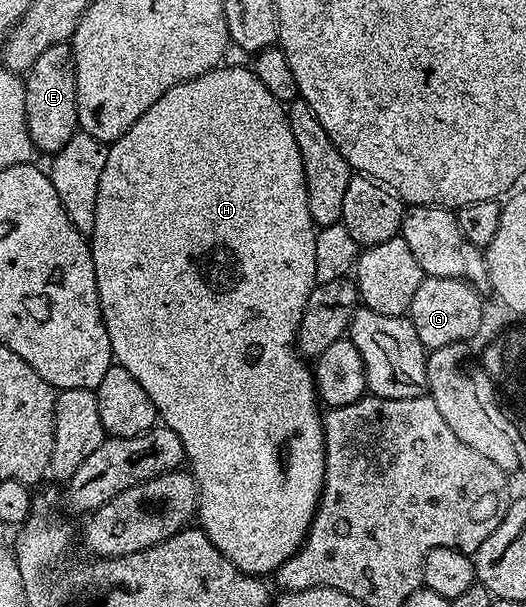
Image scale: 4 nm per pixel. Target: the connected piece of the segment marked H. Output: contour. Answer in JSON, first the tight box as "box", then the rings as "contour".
{"box":[88,63,326,575],"contour":[[[229,63],[180,83],[172,87],[172,91],[164,91],[164,95],[160,95],[160,99],[156,99],[156,103],[152,103],[152,107],[148,107],[148,111],[144,111],[132,127],[128,127],[126,134],[107,148],[96,195],[96,223],[88,234],[100,311],[114,352],[114,361],[126,368],[136,383],[140,383],[155,405],[161,424],[180,435],[186,452],[185,464],[198,487],[197,524],[233,565],[251,575],[273,574],[305,543],[306,532],[322,497],[326,454],[318,389],[314,385],[311,366],[296,348],[300,319],[304,315],[308,295],[316,284],[317,232],[308,211],[308,191],[300,147],[296,147],[296,139],[292,139],[292,127],[286,118],[286,110],[287,106],[277,101],[264,88],[264,83],[256,79],[253,68],[241,69]]]}

